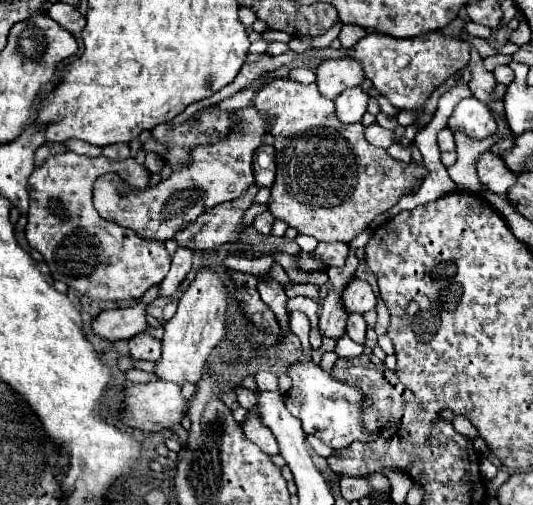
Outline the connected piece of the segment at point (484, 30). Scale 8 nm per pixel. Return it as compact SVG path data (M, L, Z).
M472 21L466 22L464 31L466 31L466 33L468 33L468 35L470 34L474 37L479 37L479 38L484 38L484 39L489 38L491 35L490 28L477 24L477 23L474 23Z

